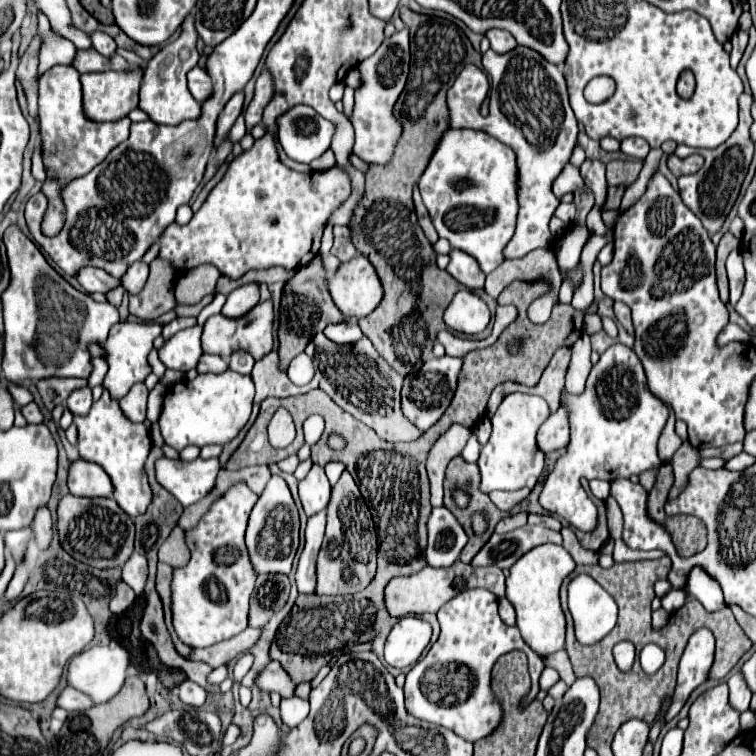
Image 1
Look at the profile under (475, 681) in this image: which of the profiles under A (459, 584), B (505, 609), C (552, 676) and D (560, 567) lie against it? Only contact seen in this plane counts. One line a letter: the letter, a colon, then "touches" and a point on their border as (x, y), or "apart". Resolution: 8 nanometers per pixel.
A: touches (467, 589)
B: touches (500, 616)
C: touches (539, 678)
D: touches (527, 643)

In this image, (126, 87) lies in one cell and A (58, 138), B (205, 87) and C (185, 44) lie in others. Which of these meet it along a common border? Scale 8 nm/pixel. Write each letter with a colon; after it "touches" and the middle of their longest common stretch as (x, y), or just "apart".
A: touches (84, 110)
B: apart
C: touches (139, 87)

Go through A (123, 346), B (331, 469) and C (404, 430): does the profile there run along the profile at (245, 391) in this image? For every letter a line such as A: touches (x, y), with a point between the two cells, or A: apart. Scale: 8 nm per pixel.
A: apart
B: apart
C: apart

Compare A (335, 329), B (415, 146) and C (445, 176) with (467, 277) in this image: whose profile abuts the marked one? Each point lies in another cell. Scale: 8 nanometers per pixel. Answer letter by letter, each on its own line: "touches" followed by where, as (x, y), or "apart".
A: apart
B: touches (455, 278)
C: touches (470, 257)

